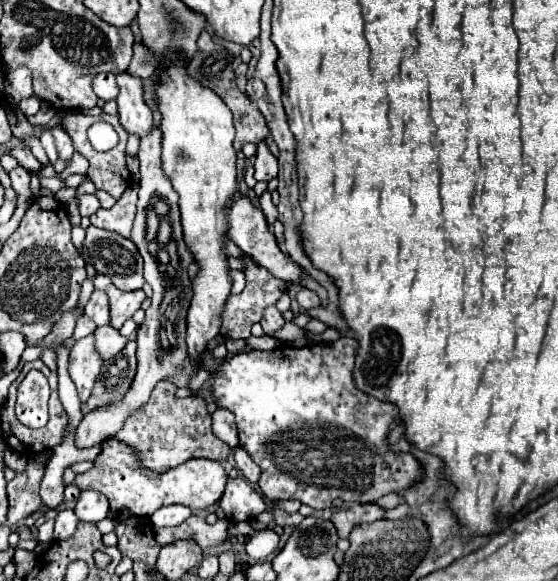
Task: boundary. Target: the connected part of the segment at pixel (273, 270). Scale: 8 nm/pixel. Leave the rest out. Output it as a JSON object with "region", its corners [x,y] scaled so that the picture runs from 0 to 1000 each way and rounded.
{"region":[[[427,337],[423,348],[405,358],[409,365],[409,382],[412,382],[412,396],[409,396],[409,410],[434,430],[441,434],[448,444],[455,444],[470,461],[477,461],[487,475],[509,482],[509,485],[538,485],[538,472],[541,472],[541,461],[534,461],[495,420],[495,410],[491,403],[484,399],[480,386],[477,386],[477,375],[470,368],[470,361],[462,361],[448,341],[441,337]]]}

